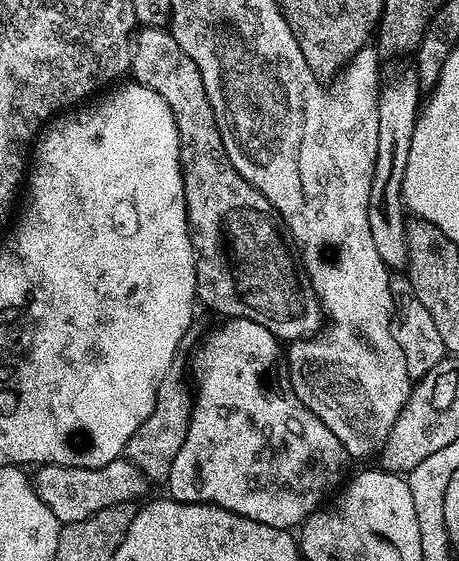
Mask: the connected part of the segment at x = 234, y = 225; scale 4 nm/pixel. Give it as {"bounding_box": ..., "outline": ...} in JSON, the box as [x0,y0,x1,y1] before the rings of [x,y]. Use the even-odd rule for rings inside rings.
{"bounding_box":[129,27,324,342],"outline":[[[139,27],[132,40],[129,71],[132,76],[134,72],[133,79],[137,83],[156,90],[156,94],[168,102],[176,122],[186,217],[190,227],[190,241],[194,247],[197,299],[215,308],[222,318],[260,322],[260,326],[267,328],[282,342],[305,340],[307,336],[315,335],[324,324],[324,313],[318,303],[318,296],[300,271],[299,261],[288,243],[278,211],[272,202],[268,202],[268,198],[264,198],[264,194],[260,194],[260,190],[256,190],[256,186],[240,178],[232,166],[222,145],[216,118],[212,114],[212,102],[208,102],[208,94],[204,90],[204,78],[200,78],[200,70],[196,70],[196,62],[192,62],[192,58],[188,58],[188,54],[176,46],[176,38],[172,38],[166,28]],[[246,290],[252,290],[254,296],[246,296]]]}

